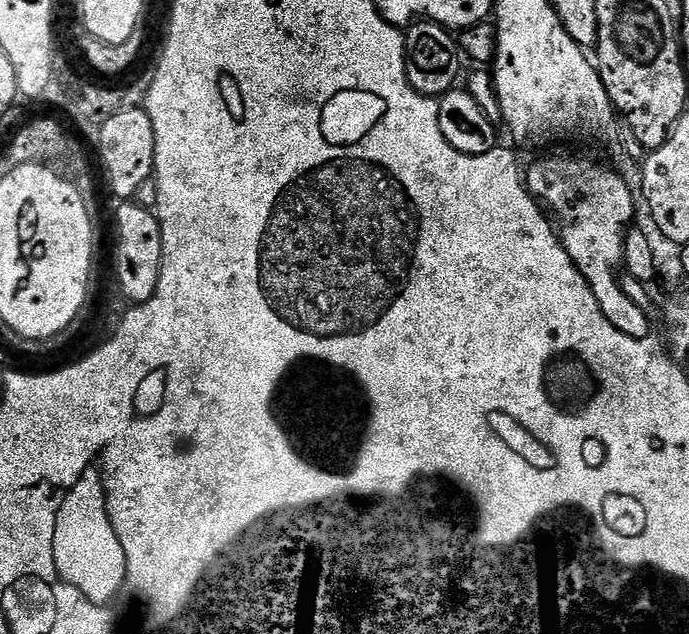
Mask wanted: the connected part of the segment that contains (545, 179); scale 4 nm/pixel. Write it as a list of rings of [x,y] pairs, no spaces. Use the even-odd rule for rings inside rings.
[[[540,160],[529,172],[527,169],[526,187],[541,205],[552,207],[551,215],[558,221],[558,235],[564,242],[564,248],[582,278],[586,278],[594,298],[598,298],[598,306],[602,306],[602,314],[606,314],[610,326],[622,330],[622,334],[630,334],[630,338],[649,339],[648,316],[631,300],[629,290],[622,288],[616,272],[616,267],[619,269],[623,265],[624,238],[628,229],[633,227],[635,220],[632,219],[636,216],[636,200],[627,182],[614,169],[595,164],[592,160]]]

